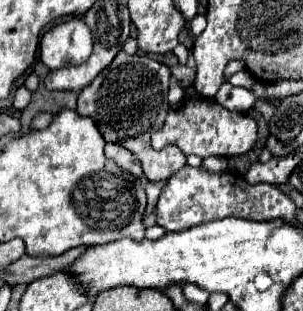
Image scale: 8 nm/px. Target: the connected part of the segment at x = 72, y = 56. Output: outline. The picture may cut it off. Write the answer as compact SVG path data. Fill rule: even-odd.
M69 19L53 25L39 43L39 59L43 65L53 69L63 69L69 65L83 63L93 49L91 31L79 19Z

